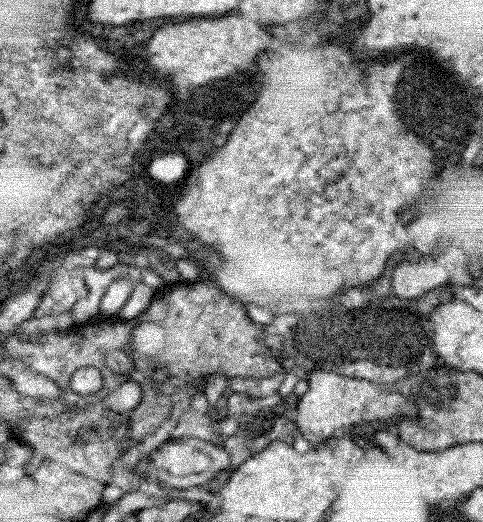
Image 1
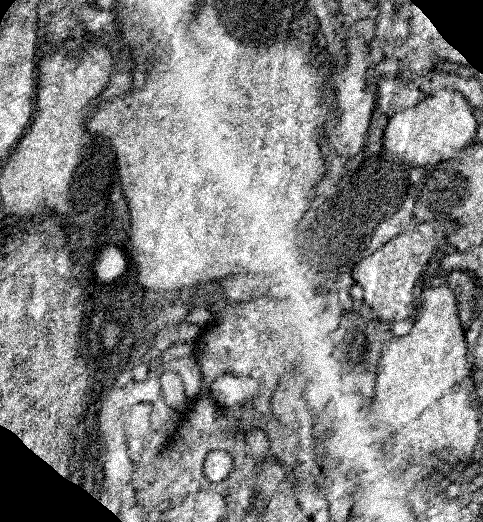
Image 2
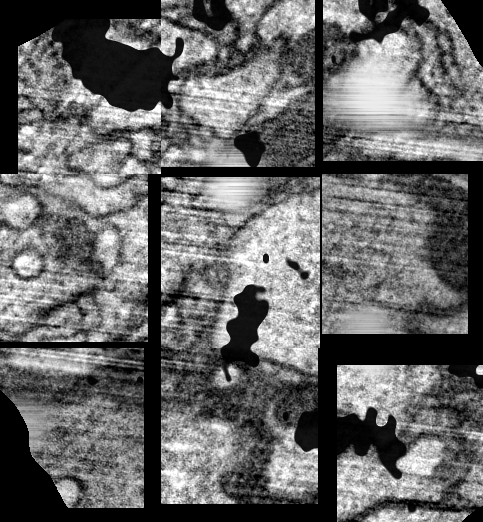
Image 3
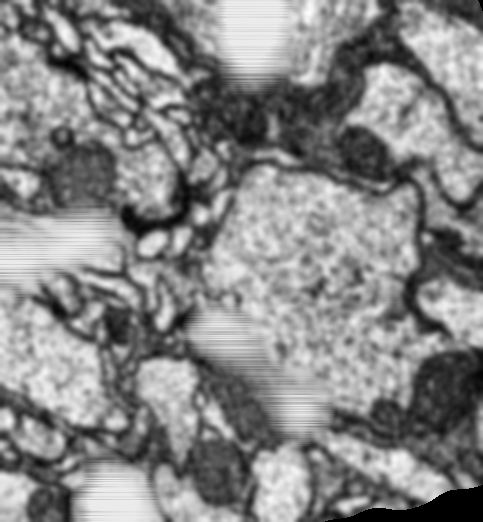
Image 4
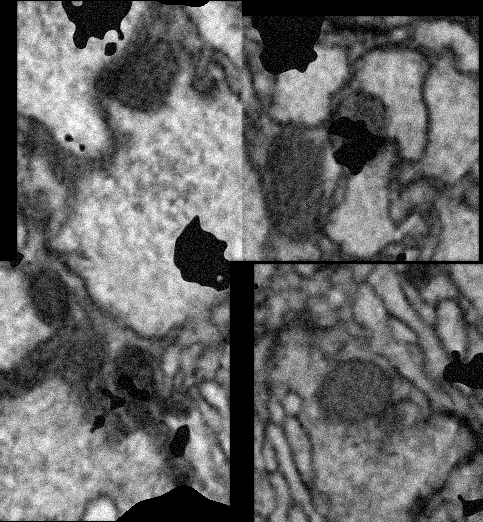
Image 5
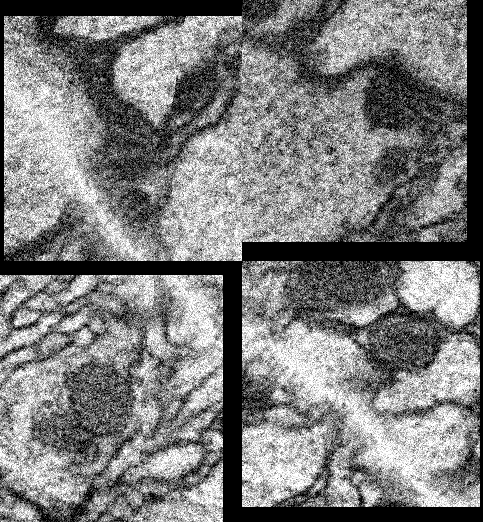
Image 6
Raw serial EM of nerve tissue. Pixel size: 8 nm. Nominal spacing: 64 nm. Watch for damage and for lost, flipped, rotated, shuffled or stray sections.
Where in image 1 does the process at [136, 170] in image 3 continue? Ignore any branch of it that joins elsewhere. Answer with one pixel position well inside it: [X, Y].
[195, 425]

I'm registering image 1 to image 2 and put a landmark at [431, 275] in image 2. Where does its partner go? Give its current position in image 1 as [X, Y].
[361, 433]

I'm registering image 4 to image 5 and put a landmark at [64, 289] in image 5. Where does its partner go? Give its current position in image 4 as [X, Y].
[350, 164]

